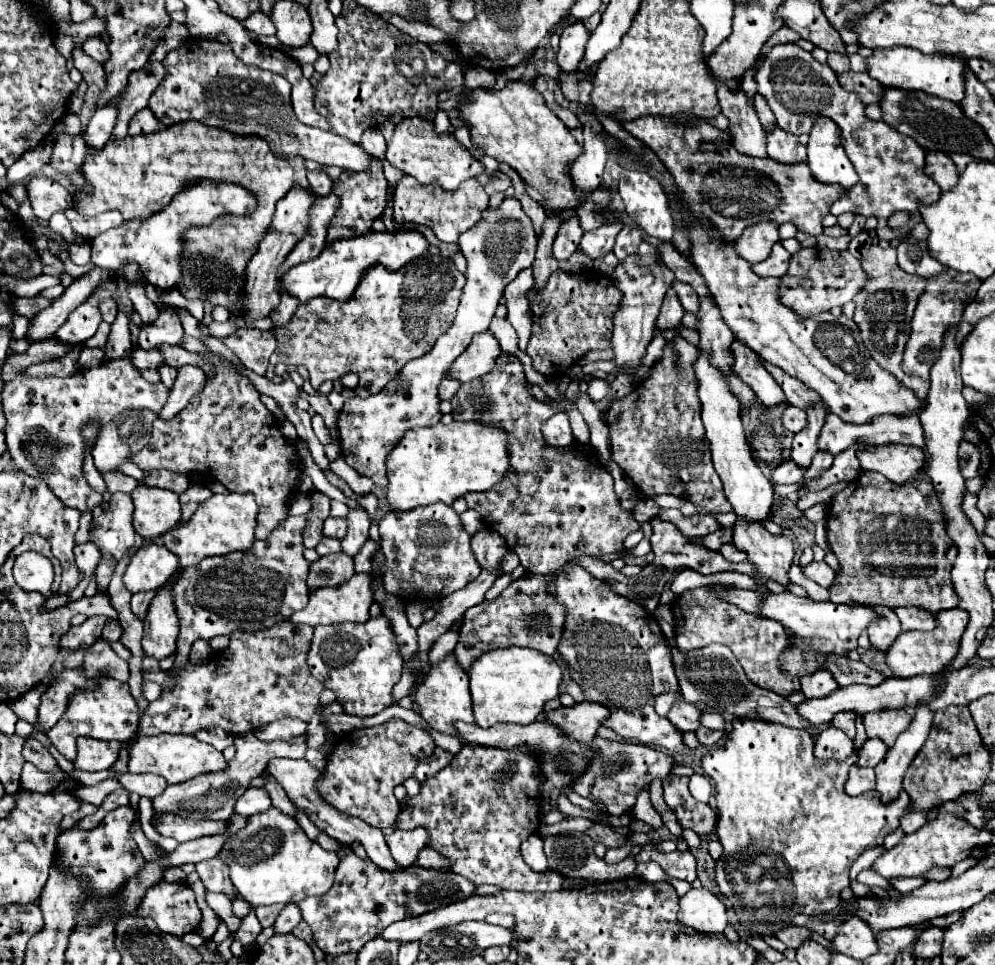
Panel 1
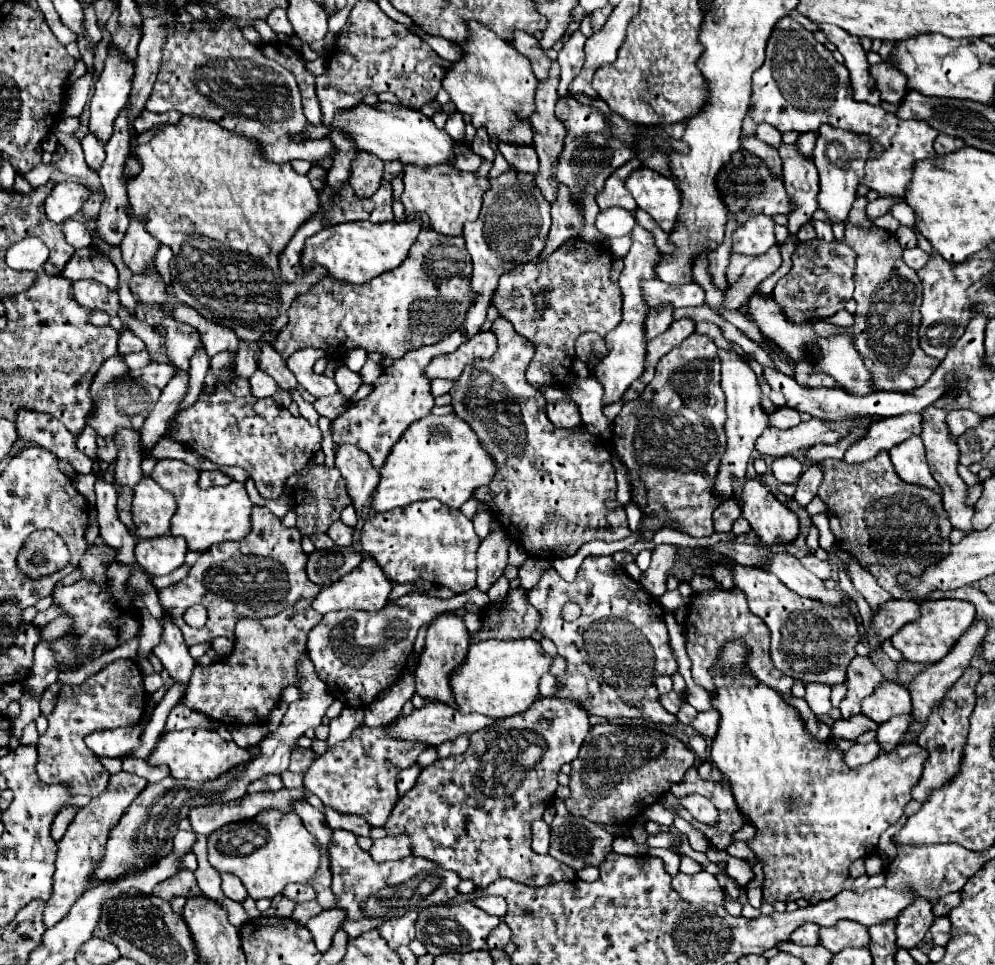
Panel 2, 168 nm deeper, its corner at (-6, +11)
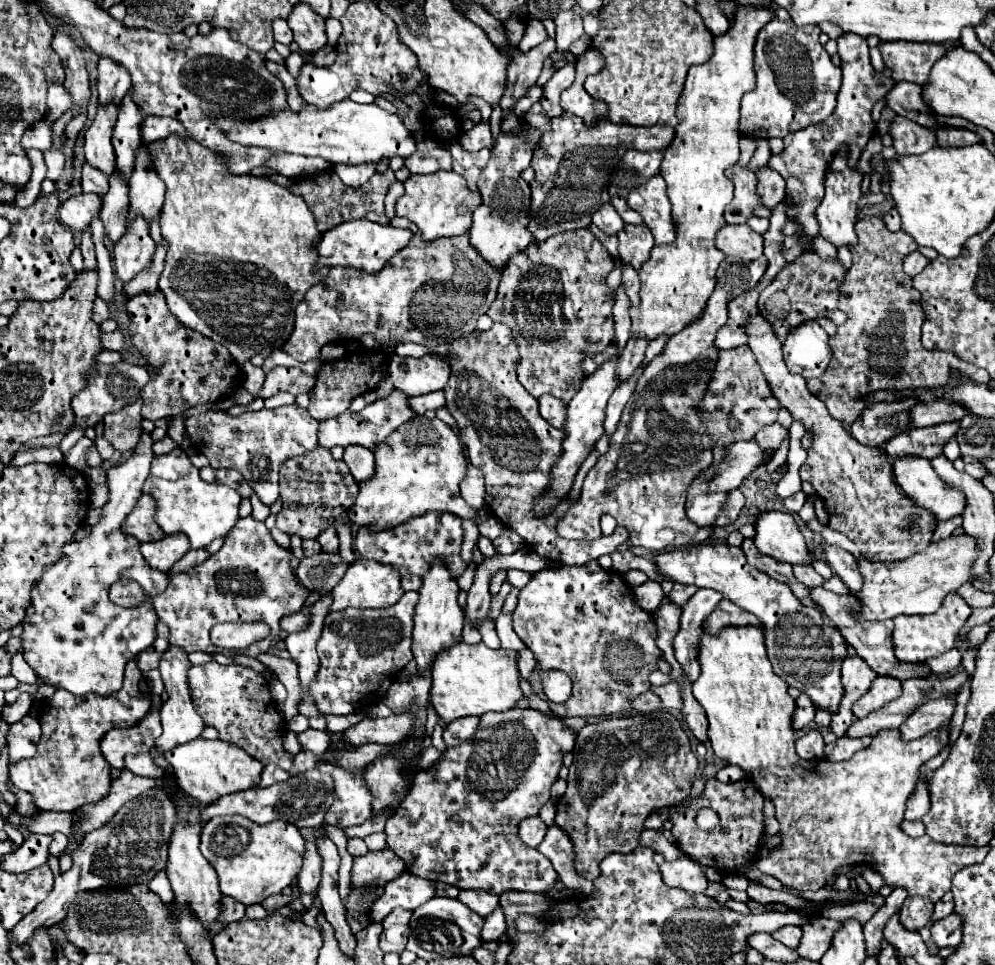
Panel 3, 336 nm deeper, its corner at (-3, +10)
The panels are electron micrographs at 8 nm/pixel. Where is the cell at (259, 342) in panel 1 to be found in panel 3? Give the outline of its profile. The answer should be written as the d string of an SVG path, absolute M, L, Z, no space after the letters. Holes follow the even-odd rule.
M275 367L267 377L259 391L261 399L267 399L279 391L289 391L293 395L309 393L315 385L315 377L303 373L301 369L287 369L287 367Z

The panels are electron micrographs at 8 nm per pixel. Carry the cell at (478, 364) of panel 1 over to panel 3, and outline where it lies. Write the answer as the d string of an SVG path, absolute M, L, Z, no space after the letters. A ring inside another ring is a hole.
M393 355L389 375L397 391L407 397L417 397L445 387L449 379L449 363L431 355L423 355L419 359Z

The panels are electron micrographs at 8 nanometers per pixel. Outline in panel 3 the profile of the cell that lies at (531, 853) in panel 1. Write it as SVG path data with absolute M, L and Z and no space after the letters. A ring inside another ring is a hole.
M539 815L537 817L527 817L519 825L519 837L529 847L537 847L543 841L545 833L547 833L547 825L541 821Z

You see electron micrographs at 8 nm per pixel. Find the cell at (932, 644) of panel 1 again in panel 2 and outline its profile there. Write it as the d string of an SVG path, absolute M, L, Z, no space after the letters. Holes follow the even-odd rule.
M930 600L922 604L922 616L916 622L906 624L900 632L892 636L892 644L908 662L936 662L946 656L946 652L956 644L956 640L974 622L974 618L976 610L964 600Z

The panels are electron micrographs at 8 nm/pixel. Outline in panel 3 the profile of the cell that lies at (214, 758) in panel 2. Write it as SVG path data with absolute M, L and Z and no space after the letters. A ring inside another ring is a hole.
M201 737L193 739L191 743L167 751L165 759L171 763L181 789L193 799L197 799L201 805L211 805L213 801L217 801L227 793L237 793L257 787L263 771L263 765L255 757L251 757L237 745L219 739L215 741L207 741Z

